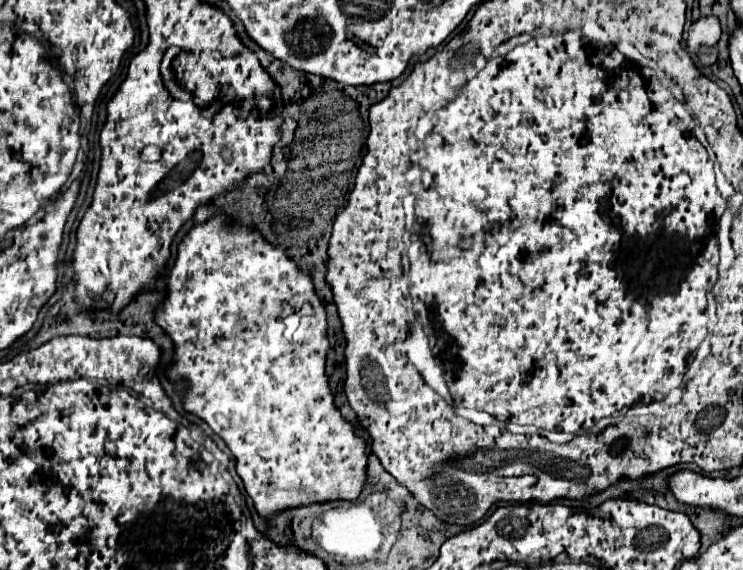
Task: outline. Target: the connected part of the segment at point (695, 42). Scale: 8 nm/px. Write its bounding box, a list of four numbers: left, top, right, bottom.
[685,16,721,50]

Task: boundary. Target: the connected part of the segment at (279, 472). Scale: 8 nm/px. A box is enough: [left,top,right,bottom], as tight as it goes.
[155,214,367,516]

